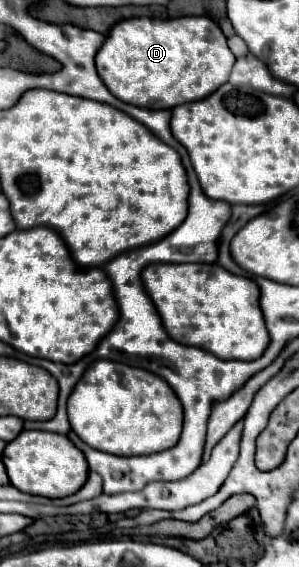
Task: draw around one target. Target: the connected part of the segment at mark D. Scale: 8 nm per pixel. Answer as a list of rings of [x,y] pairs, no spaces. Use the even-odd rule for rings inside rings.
[[[208,16],[122,20],[96,54],[96,68],[106,88],[118,100],[140,108],[174,108],[202,100],[228,82],[234,62],[226,36]]]

